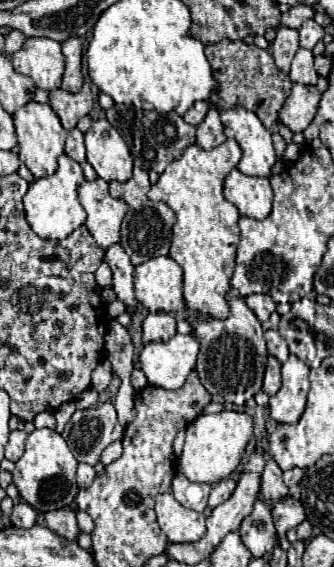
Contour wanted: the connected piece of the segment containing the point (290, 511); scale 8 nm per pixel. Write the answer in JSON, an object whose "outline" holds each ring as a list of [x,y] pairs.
{"outline":[[[285,497],[281,501],[275,503],[273,511],[273,519],[275,519],[275,527],[277,527],[277,535],[283,539],[285,533],[293,527],[297,527],[303,519],[305,519],[305,511],[303,505],[293,499],[293,497]]]}

